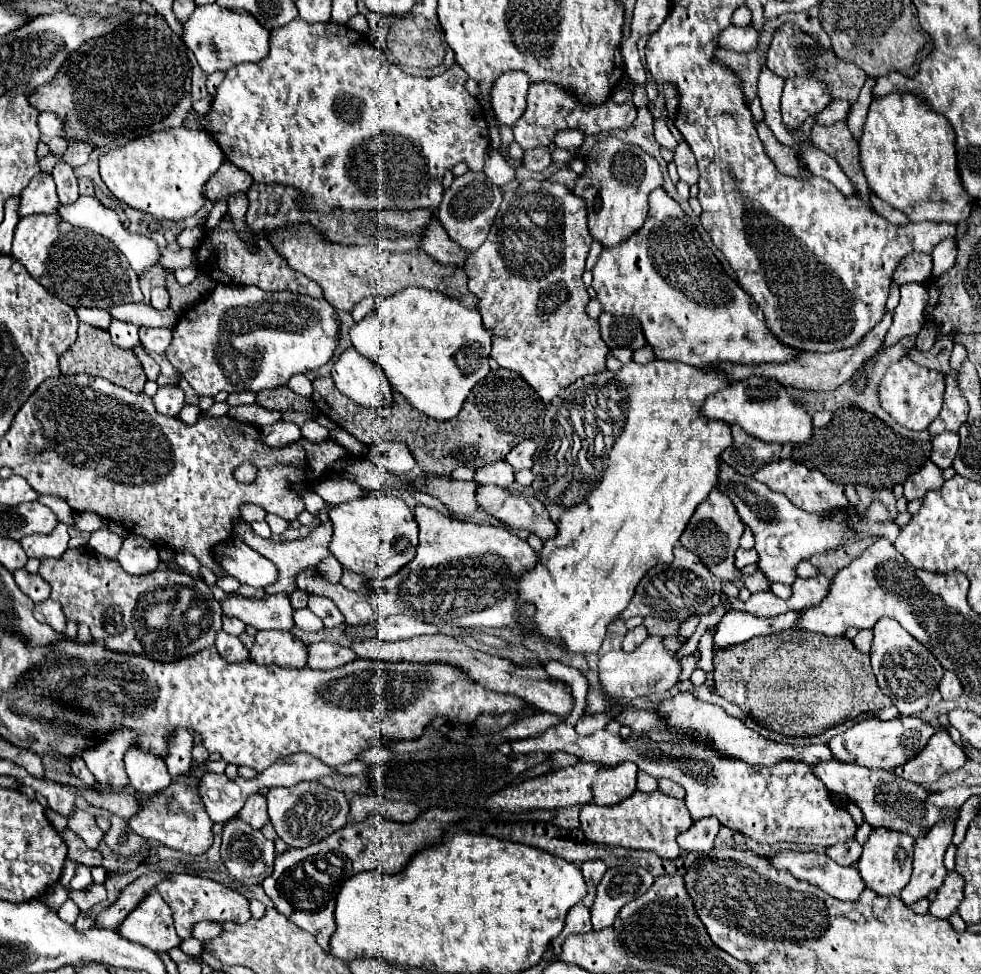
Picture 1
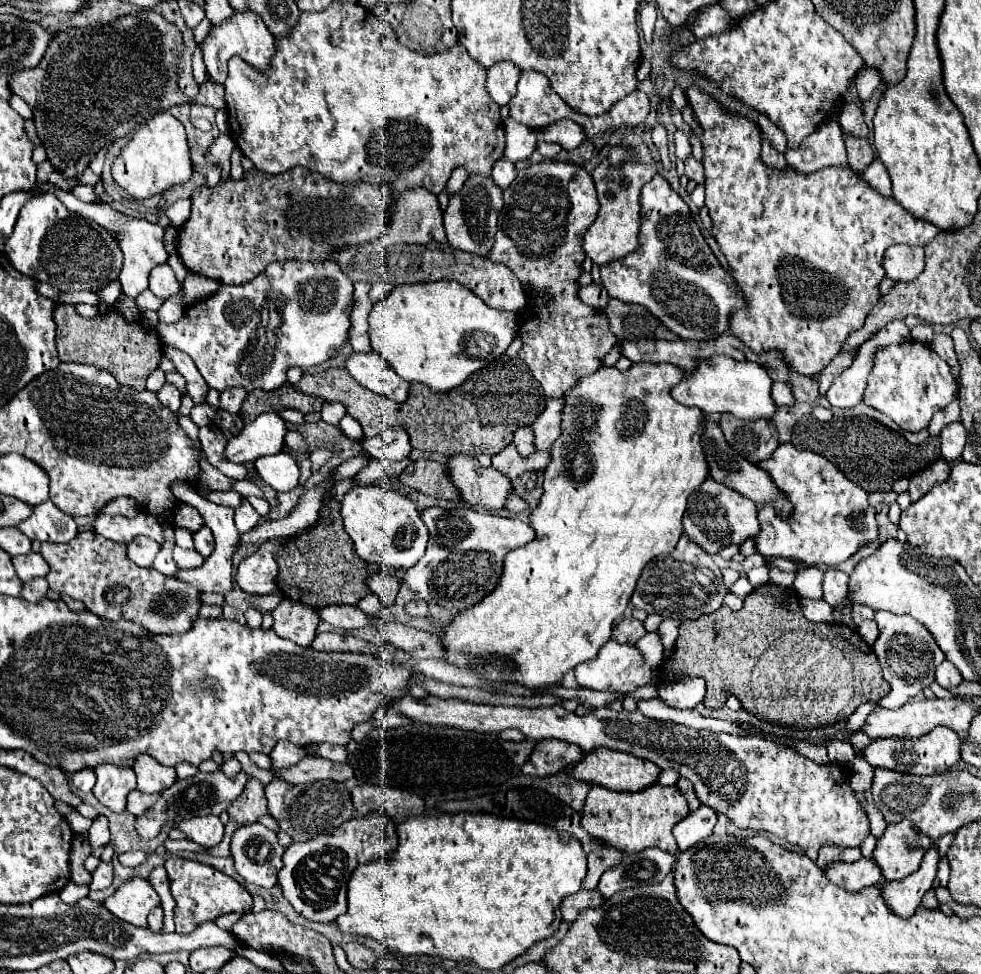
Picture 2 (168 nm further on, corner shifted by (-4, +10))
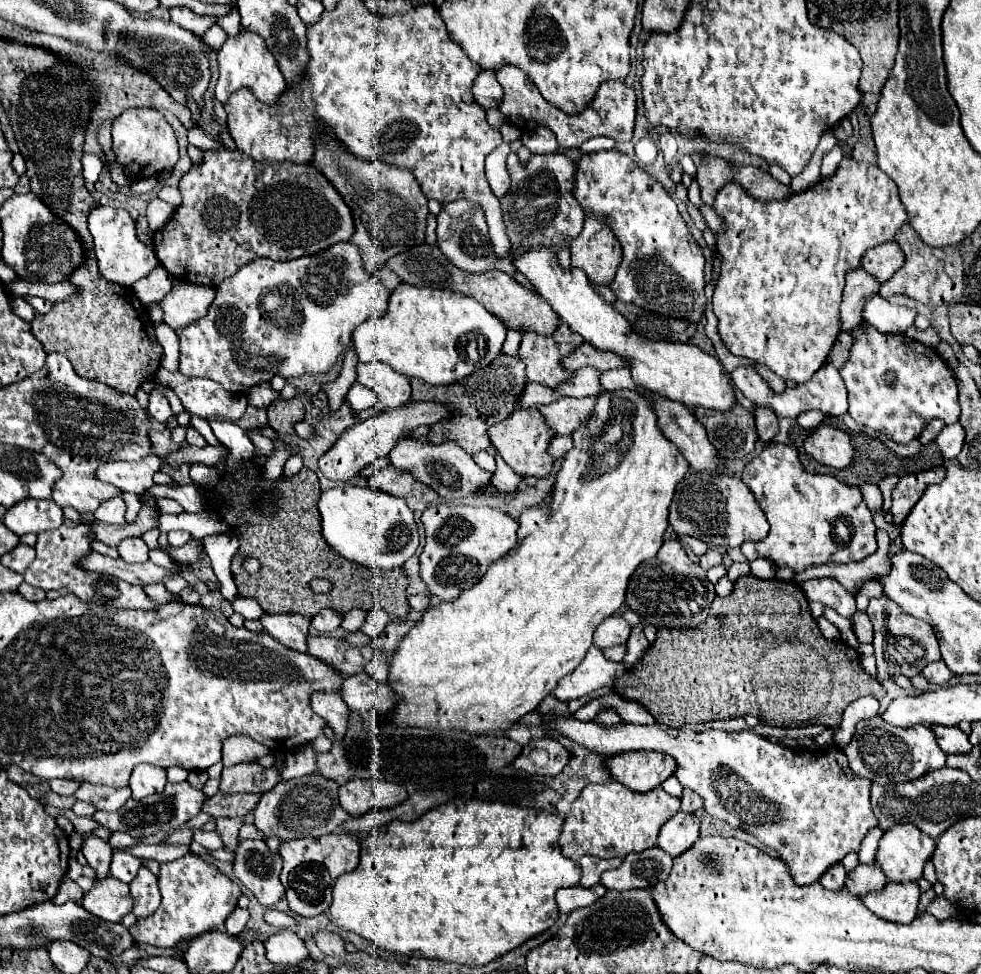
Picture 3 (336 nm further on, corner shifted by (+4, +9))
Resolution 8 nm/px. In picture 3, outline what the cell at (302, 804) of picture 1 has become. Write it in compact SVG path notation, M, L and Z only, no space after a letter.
M317 773L281 781L271 791L263 793L261 801L257 803L255 813L253 813L255 827L265 837L277 835L283 841L295 839L295 837L297 839L299 837L323 837L323 835L335 833L337 827L349 817L347 811L343 811L339 805L337 789L339 789L337 783Z

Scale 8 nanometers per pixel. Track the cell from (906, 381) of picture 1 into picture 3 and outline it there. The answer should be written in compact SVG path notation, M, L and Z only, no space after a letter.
M861 321L851 329L853 345L849 349L849 359L841 367L841 377L845 381L849 393L849 415L863 427L883 433L887 439L895 443L909 443L921 435L929 421L941 419L945 425L957 423L961 415L959 407L959 393L957 393L957 379L953 369L945 365L939 353L923 343L907 337L907 335L883 335L867 321Z

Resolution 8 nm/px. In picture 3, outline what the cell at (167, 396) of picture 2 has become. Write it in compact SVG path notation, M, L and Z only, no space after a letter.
M151 391L149 393L149 407L147 407L147 413L153 421L159 421L159 423L165 423L173 413L171 413L171 407L169 407L169 401L157 393L157 391Z

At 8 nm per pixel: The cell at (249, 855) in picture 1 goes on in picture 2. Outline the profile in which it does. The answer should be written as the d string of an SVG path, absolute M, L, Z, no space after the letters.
M259 822L255 824L245 824L245 826L239 826L235 832L233 832L233 838L231 838L231 856L235 860L235 868L237 872L251 884L257 884L257 886L263 886L263 888L271 888L275 882L277 882L277 872L281 870L283 866L283 848L279 846L277 842L277 834L265 826L261 826Z

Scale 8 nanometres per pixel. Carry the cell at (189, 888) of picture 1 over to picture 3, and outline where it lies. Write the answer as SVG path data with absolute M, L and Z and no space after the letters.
M193 853L171 863L161 863L157 881L163 897L159 909L151 917L137 919L129 933L135 943L147 943L161 949L173 949L181 943L181 939L197 937L209 929L219 929L237 907L237 899L241 895L237 883L227 879L213 863L207 863Z

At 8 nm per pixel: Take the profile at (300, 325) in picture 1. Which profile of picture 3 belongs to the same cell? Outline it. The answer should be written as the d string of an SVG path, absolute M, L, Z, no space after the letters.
M335 243L321 253L293 261L255 259L217 287L209 315L201 323L177 331L181 341L179 371L187 377L211 379L233 393L245 393L257 383L271 381L275 375L289 379L307 373L327 373L349 347L353 329L371 317L385 315L389 295L379 277L367 275L363 253L355 243Z

